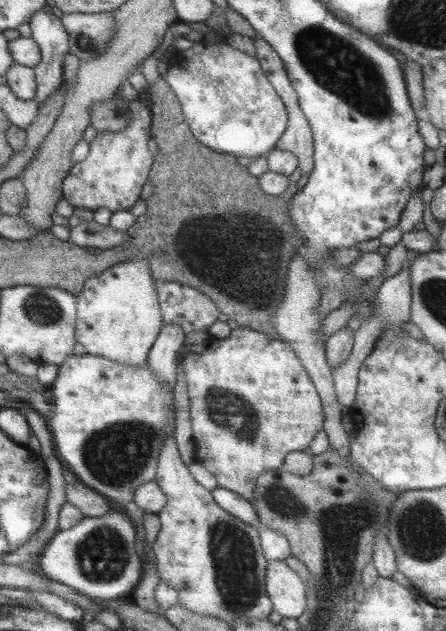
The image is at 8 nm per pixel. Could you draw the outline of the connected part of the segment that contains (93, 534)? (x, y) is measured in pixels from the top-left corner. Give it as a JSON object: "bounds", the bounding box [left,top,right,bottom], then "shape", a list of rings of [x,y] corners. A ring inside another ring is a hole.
{"bounds":[38,509,142,600],"shape":[[[110,509],[106,515],[95,518],[86,517],[64,530],[56,530],[46,543],[38,557],[40,572],[52,581],[70,586],[76,592],[85,594],[88,598],[112,600],[130,594],[142,578],[142,561],[134,551],[134,527],[124,512]]]}

